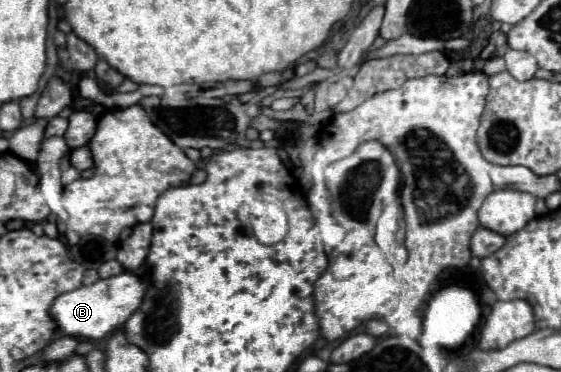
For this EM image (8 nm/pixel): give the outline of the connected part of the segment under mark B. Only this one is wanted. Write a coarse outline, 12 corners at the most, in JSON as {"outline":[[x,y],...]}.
{"outline":[[129,270],[65,292],[49,314],[59,334],[101,340],[141,306]]}

